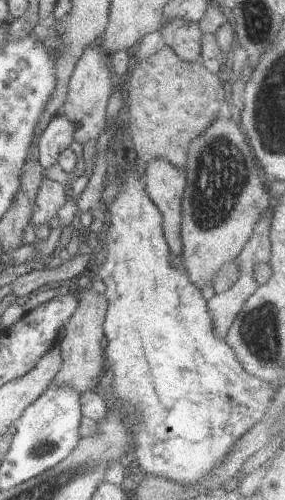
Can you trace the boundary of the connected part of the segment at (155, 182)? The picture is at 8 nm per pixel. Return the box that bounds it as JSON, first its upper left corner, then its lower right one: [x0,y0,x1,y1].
[143,157,185,262]

